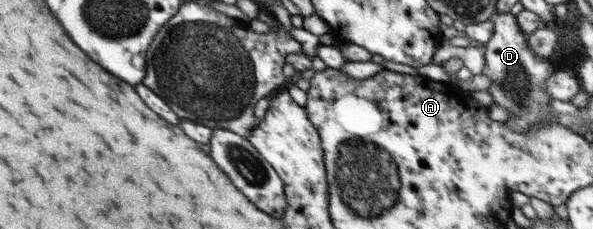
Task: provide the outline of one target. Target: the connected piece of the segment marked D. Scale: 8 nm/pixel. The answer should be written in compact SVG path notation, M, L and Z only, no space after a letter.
M510 17L493 18L494 33L490 41L485 45L485 64L489 69L488 77L492 81L492 85L487 92L494 98L495 103L502 108L507 108L510 111L511 117L506 119L505 125L508 125L512 130L516 132L528 132L529 127L537 125L537 123L548 123L545 118L542 121L538 121L538 115L546 111L552 111L548 106L549 100L545 93L546 78L550 78L558 67L550 62L548 58L541 57L540 54L534 53L530 49L529 38L525 34L525 31L521 29L521 25L516 19Z

